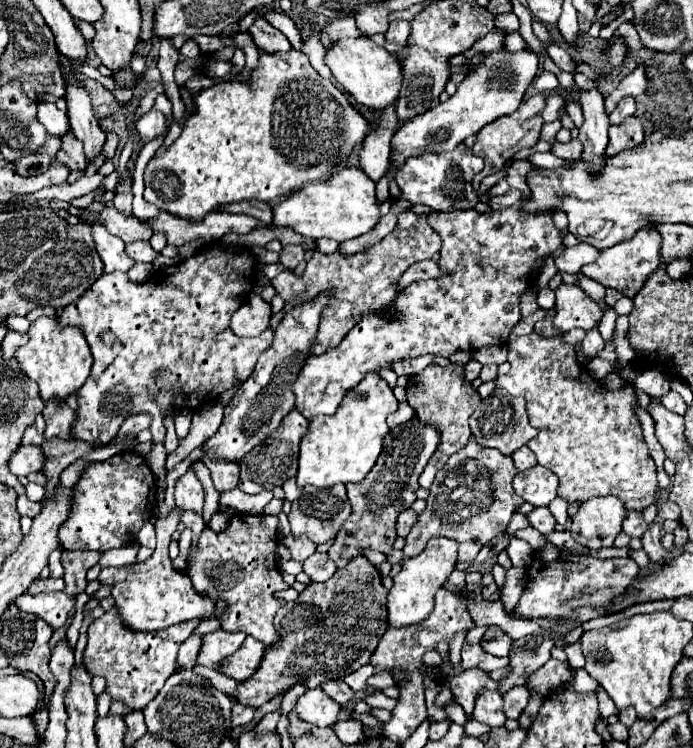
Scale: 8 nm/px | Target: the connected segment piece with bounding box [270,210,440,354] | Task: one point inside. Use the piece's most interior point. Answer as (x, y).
(367, 282)

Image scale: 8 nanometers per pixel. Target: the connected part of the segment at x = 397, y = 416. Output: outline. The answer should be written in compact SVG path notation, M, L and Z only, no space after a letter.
M400 402L400 404L398 404L398 410L388 416L388 426L392 428L392 426L398 426L398 424L404 424L404 422L408 422L412 416L414 416L412 406L410 406L408 402Z

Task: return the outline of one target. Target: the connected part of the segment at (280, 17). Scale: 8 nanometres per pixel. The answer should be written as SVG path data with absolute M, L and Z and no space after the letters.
M274 11L266 13L264 18L288 38L294 49L301 49L303 44L300 32L288 15Z

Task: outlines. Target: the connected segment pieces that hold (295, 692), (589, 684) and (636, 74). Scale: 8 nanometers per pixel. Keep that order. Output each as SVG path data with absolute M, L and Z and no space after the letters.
M297 684L293 688L294 689L288 691L284 695L284 698L282 698L282 708L280 708L282 714L280 714L278 726L284 726L284 728L288 728L288 716L290 716L290 712L294 710L297 699L307 690L303 684Z
M584 668L574 670L574 676L572 676L572 680L570 680L570 686L572 686L574 690L578 690L578 692L596 692L596 690L600 688L598 680L592 680L592 678L588 676L588 672L584 672Z
M640 66L632 74L624 76L624 80L610 92L610 96L606 96L606 102L604 102L606 114L610 114L616 108L622 96L640 96L644 92L646 92L646 74L644 74L644 68Z

